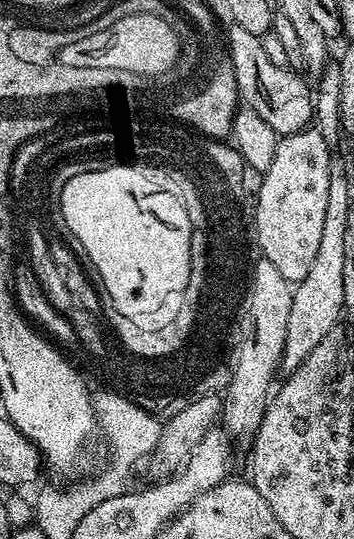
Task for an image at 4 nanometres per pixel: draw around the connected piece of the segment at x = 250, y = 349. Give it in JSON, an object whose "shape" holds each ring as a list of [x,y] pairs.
{"shape":[[[263,257],[257,260],[249,293],[251,309],[247,341],[240,344],[237,360],[228,372],[219,416],[220,426],[238,448],[248,448],[252,444],[274,390],[273,374],[278,374],[287,341],[287,313],[291,313],[293,289],[294,284],[289,283],[271,261]]]}

